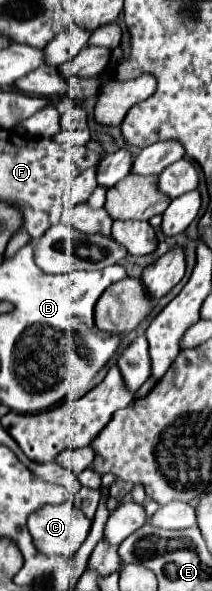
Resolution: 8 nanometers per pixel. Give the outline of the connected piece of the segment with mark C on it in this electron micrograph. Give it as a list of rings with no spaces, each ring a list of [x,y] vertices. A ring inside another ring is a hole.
[[[72,501],[42,505],[28,517],[28,531],[44,555],[70,557],[86,541],[90,525],[92,521]]]

